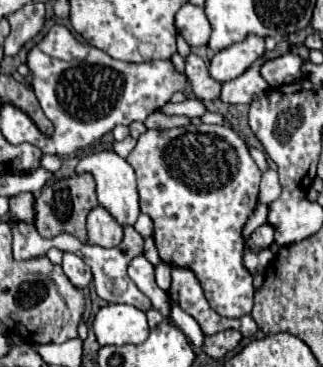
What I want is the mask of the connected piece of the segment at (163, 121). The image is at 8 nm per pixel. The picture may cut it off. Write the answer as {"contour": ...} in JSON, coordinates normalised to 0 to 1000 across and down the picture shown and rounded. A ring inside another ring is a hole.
{"contour":[[[489,302],[467,308],[446,330],[455,351],[517,351],[517,346],[567,346],[585,341],[591,324],[585,319],[517,319],[517,313],[492,313]]]}

